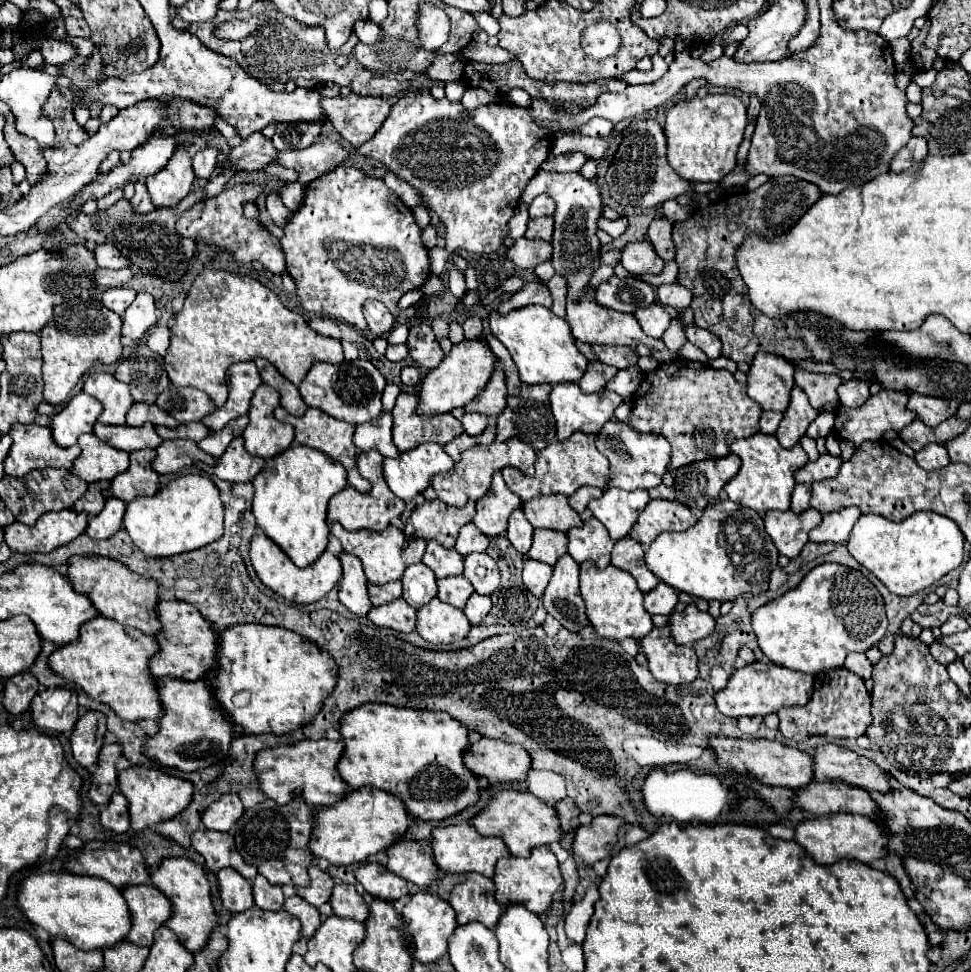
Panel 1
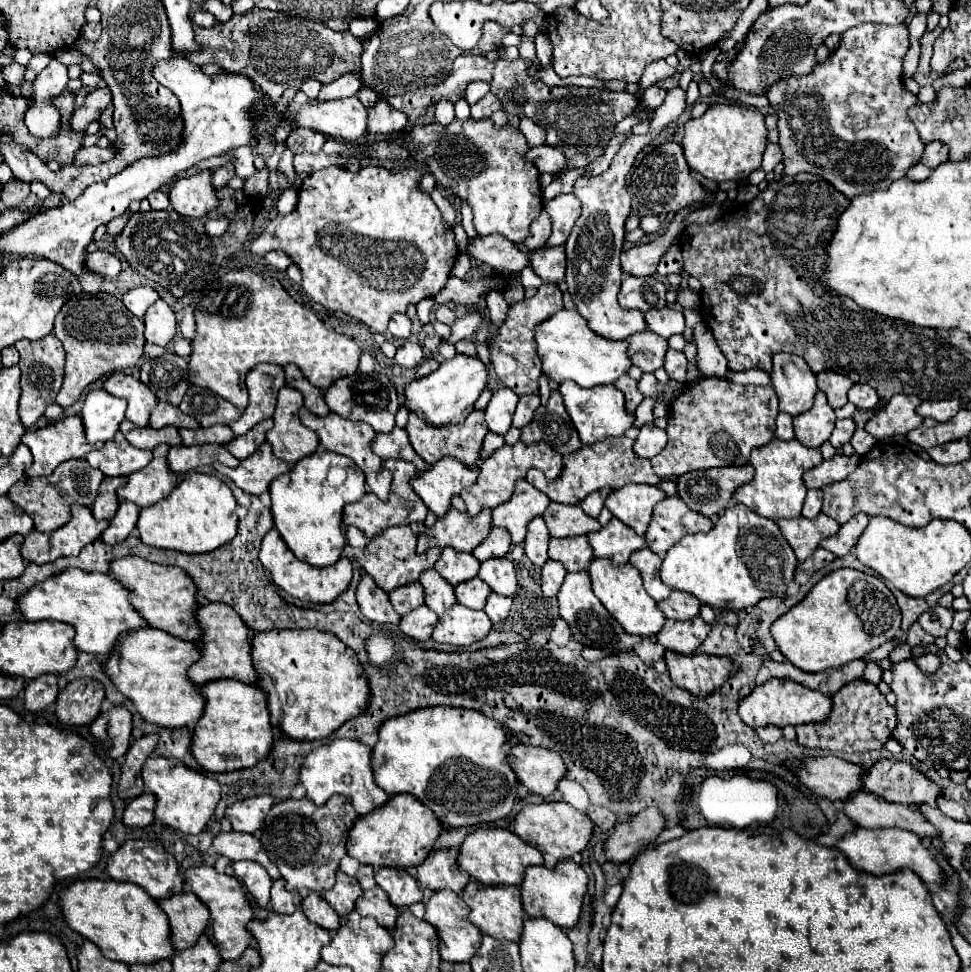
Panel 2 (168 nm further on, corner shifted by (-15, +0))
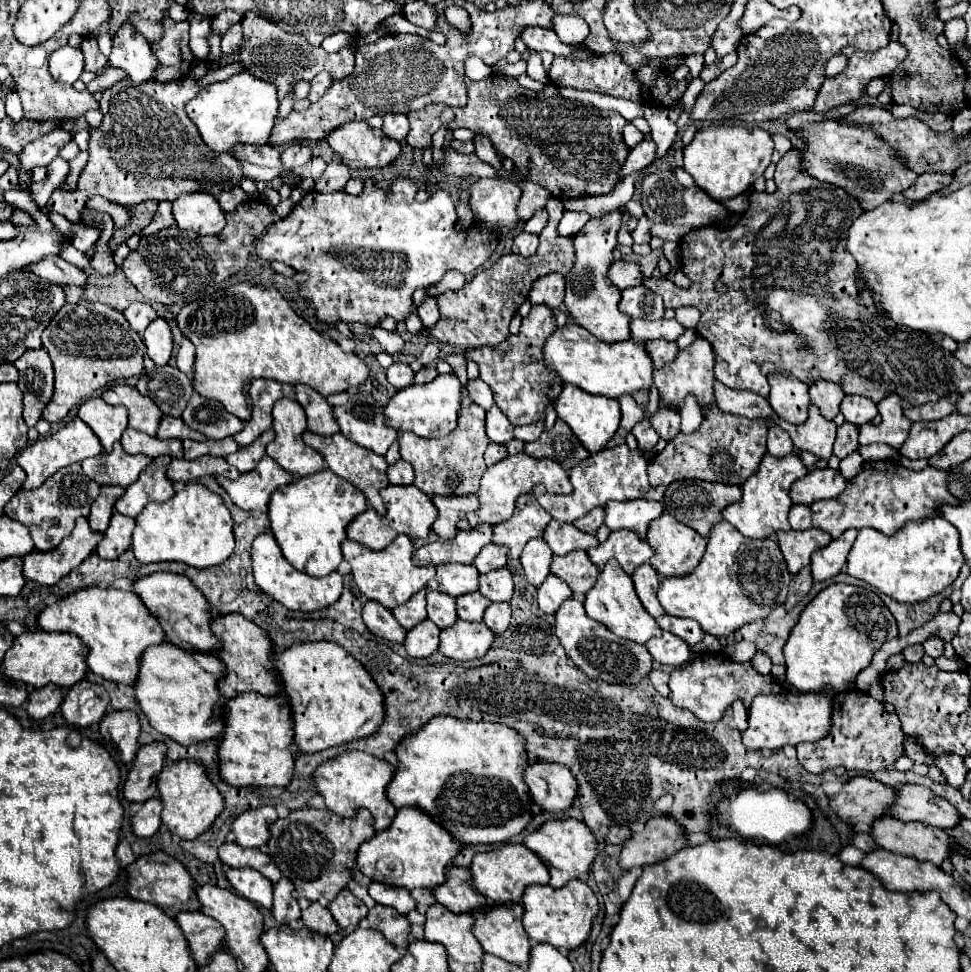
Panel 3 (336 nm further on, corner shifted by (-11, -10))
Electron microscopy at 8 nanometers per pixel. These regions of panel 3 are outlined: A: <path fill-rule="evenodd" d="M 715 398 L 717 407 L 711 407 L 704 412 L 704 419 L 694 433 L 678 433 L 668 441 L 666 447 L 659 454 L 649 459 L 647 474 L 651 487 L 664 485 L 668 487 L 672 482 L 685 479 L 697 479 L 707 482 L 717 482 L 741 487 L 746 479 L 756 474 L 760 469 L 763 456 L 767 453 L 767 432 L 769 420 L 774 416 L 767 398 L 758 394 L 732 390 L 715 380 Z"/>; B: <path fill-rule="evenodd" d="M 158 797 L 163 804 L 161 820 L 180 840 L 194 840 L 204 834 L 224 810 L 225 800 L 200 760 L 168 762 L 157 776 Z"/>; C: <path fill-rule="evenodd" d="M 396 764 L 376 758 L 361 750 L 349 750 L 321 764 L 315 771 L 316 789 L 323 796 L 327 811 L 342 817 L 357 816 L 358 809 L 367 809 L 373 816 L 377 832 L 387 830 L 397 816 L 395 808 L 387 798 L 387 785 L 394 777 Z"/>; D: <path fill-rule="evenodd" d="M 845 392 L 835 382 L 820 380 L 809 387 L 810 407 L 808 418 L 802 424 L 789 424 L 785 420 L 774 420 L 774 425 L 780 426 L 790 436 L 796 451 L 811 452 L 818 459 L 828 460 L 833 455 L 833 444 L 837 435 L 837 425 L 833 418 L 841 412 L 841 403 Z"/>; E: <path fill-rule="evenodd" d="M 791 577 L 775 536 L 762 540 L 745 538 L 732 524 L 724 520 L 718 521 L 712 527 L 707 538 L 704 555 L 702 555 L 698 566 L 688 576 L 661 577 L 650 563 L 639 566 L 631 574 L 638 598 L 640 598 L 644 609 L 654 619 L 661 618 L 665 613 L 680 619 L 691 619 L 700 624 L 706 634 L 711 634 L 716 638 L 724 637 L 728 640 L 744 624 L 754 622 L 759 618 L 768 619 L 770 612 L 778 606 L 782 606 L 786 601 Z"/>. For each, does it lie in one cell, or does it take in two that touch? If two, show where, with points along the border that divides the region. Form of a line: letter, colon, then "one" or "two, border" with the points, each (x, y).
A: two, border (717, 407), (729, 413), (746, 416), (751, 419), (763, 418), (768, 421)
B: one
C: one
D: two, border (810, 403), (813, 403), (827, 419), (831, 420)
E: two, border (661, 577), (656, 594), (657, 600), (665, 612)

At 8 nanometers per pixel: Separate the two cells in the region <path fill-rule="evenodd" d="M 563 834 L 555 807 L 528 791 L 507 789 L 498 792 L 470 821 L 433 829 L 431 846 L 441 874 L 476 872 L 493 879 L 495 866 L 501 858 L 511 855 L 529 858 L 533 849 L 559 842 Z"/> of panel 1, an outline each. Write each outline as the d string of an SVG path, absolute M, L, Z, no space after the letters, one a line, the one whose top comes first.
M514 789L498 792L487 806L470 820L470 825L482 836L500 838L512 856L523 858L529 858L533 849L538 846L559 842L564 834L555 807L547 805L528 791L517 792Z
M470 821L461 822L456 826L437 827L432 831L431 846L434 860L441 874L464 874L476 872L488 878L494 878L495 866L501 858L511 856L507 845L500 838L494 836L482 836L475 830Z

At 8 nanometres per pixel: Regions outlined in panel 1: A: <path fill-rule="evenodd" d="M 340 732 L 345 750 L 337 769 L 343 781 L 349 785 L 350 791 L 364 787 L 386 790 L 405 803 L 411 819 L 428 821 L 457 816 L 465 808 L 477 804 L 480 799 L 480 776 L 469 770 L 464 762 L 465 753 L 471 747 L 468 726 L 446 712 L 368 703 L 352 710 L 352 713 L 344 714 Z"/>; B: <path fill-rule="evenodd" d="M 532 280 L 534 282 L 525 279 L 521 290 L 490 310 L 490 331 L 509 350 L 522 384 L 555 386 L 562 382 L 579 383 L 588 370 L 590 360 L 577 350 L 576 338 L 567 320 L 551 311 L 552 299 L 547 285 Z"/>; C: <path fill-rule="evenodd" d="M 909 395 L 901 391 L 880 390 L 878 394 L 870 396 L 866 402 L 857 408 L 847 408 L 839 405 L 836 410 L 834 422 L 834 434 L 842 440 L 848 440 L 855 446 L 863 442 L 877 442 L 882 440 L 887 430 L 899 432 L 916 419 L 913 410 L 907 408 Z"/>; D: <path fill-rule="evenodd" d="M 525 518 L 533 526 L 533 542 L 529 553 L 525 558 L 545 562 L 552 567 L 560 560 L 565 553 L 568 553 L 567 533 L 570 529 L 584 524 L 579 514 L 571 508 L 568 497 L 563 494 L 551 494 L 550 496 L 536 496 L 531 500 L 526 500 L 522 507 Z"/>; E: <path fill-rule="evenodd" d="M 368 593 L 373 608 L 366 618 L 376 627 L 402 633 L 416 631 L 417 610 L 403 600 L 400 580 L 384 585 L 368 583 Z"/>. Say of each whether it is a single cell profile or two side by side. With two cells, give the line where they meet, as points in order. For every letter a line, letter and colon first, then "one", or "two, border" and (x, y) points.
A: one
B: two, border (495, 307), (501, 314), (532, 304), (549, 309)
C: one
D: two, border (534, 529), (555, 529), (565, 533)
E: two, border (401, 597), (387, 602), (373, 607)

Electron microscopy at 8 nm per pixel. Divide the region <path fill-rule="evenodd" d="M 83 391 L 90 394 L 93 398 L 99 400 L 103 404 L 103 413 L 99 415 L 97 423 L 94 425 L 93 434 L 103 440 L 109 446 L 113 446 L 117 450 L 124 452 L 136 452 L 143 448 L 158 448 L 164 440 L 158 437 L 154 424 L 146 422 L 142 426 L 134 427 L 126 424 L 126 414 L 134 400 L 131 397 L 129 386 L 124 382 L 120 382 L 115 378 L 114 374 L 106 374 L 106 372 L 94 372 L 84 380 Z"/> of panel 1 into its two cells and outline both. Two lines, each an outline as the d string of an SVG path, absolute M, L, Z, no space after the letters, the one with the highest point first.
M94 372L84 380L83 391L103 404L103 413L98 421L108 425L126 423L126 414L134 400L129 386L115 378L114 374Z
M97 421L93 434L109 446L124 452L136 452L143 448L158 448L164 440L158 437L154 424L146 422L142 426L134 427L126 423L122 425L108 425Z

